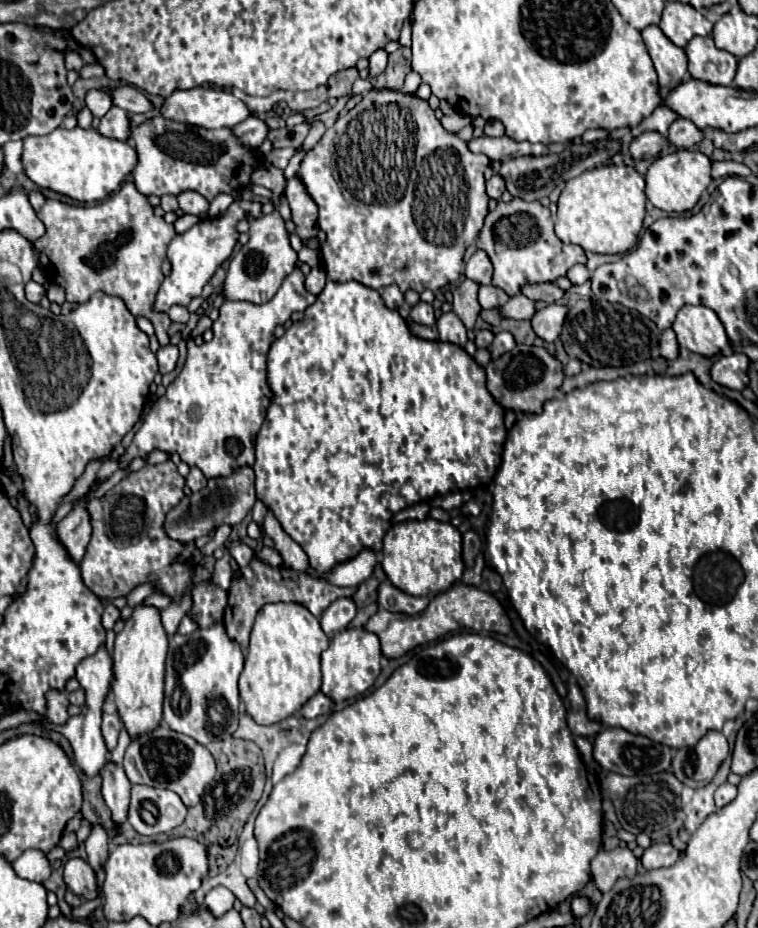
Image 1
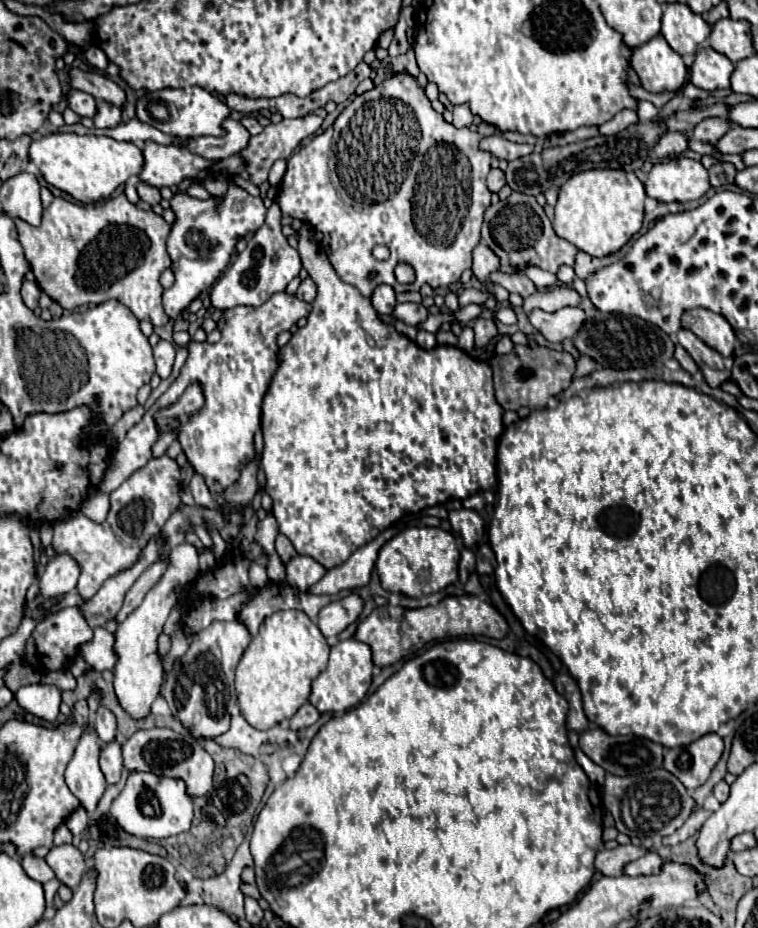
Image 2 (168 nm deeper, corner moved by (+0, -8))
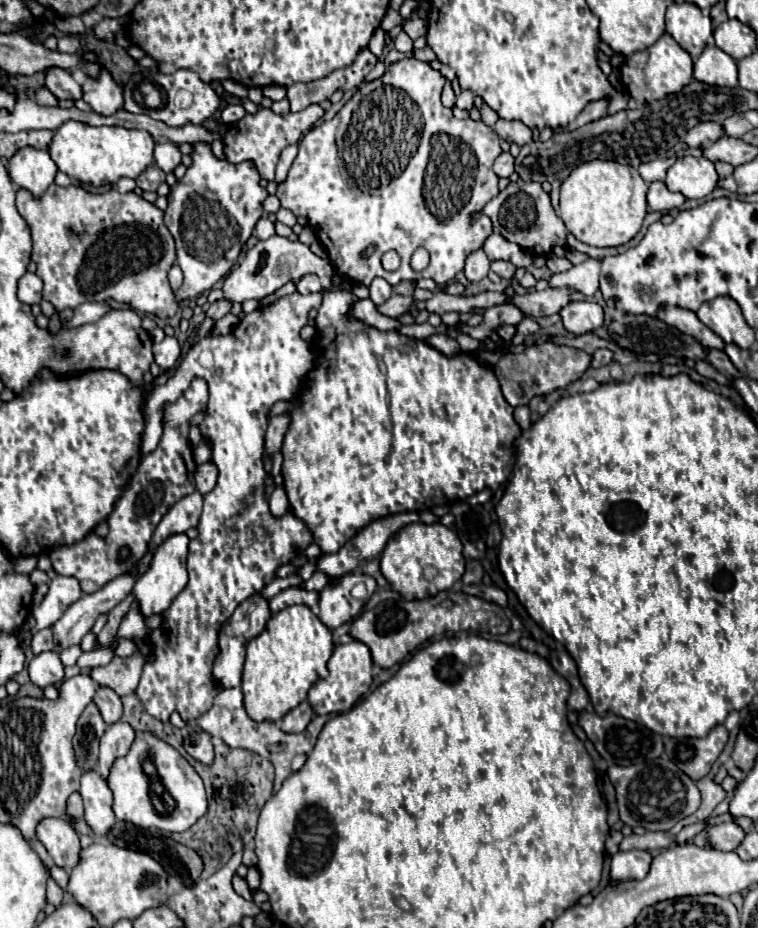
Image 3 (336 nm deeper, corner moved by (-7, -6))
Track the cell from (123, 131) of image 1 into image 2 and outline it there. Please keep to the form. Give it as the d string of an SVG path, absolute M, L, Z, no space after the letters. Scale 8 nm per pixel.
M97 102L97 112L93 116L95 128L109 128L121 122L121 108L109 102Z

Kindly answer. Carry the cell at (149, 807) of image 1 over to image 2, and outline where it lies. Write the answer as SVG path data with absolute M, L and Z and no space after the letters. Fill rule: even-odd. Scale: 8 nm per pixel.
M131 770L125 782L125 788L119 792L119 796L113 800L109 816L117 820L117 824L139 838L169 838L169 836L177 836L185 830L189 830L191 820L193 820L193 798L187 794L185 782L181 778L169 778L169 776L159 776L153 772L139 772L139 770ZM143 790L153 792L153 796L159 802L159 814L147 816L141 808L139 802L139 794Z

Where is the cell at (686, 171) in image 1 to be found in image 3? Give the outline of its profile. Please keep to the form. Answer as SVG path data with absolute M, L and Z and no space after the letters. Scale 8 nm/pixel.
M682 156L668 168L664 182L668 190L680 192L686 198L704 198L716 188L718 174L708 158Z

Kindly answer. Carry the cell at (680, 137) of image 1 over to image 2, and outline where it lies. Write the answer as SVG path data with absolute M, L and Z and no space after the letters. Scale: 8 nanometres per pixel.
M705 118L701 120L695 130L693 130L693 138L695 140L703 140L703 142L711 142L717 144L729 130L733 128L733 124L727 118Z

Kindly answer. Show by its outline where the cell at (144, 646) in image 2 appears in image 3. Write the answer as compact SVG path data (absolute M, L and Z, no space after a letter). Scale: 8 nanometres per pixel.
M174 534L170 536L154 554L152 564L148 572L136 582L134 596L138 602L138 610L144 618L150 618L154 614L162 614L172 606L172 600L186 588L188 584L188 570L186 570L186 556L188 556L188 536L186 534Z

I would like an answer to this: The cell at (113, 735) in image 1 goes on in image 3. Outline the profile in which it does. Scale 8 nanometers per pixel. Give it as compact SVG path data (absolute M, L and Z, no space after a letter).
M98 688L94 702L96 702L96 706L98 706L98 710L100 710L100 714L108 726L116 724L122 718L122 702L114 690Z

